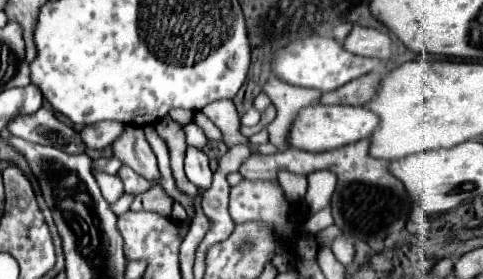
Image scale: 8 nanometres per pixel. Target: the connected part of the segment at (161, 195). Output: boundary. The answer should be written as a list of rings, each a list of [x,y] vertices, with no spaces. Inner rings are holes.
[[[153,186],[151,190],[135,196],[131,210],[151,210],[151,212],[159,212],[165,218],[171,216],[171,208],[173,208],[173,200],[171,196],[167,196],[167,192],[161,186]]]

